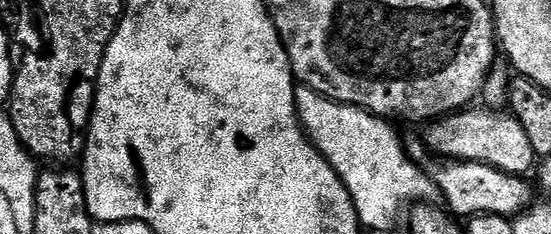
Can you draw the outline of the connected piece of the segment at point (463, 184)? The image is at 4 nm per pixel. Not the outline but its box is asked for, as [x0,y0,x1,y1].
[428,160,534,218]

